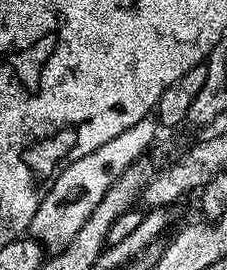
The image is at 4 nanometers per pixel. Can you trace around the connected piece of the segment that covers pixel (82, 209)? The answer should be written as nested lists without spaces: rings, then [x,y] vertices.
[[[148,116],[137,123],[133,123],[133,127],[121,131],[121,135],[117,135],[117,139],[109,139],[109,143],[105,143],[105,147],[97,147],[97,151],[77,159],[77,163],[69,163],[69,167],[65,167],[65,171],[61,171],[61,175],[57,175],[57,179],[51,185],[45,199],[37,207],[37,215],[33,215],[31,220],[30,232],[36,238],[44,239],[43,237],[48,237],[51,241],[57,240],[58,237],[63,237],[62,239],[72,238],[81,225],[93,214],[93,209],[101,203],[105,193],[109,191],[115,180],[122,175],[122,172],[148,152],[147,148],[155,141],[155,129],[157,130],[156,122]]]

